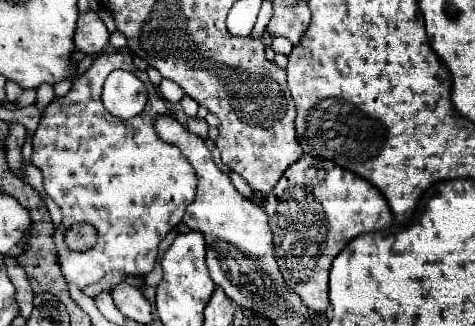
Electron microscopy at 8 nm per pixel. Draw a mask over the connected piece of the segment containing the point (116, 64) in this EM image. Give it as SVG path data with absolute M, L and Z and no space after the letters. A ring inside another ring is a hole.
M114 51L114 53L98 55L92 67L72 83L72 89L68 91L68 95L62 99L54 99L46 107L40 119L38 131L32 139L32 145L34 145L32 163L42 171L44 189L48 197L52 197L58 203L64 215L62 225L54 233L54 243L58 247L58 263L62 267L62 275L66 281L76 283L80 289L84 289L86 285L98 283L110 269L120 269L120 271L134 273L134 275L150 273L158 257L160 241L182 221L186 207L194 201L196 183L198 183L196 173L192 165L186 161L186 157L176 147L172 147L170 143L158 137L154 129L154 121L160 115L174 117L174 109L170 107L166 99L158 95L146 71L140 71L134 67L130 51ZM114 69L126 69L134 73L136 77L144 81L148 89L146 109L132 119L118 119L110 115L102 105L102 99L100 99L102 85ZM76 223L90 223L98 233L96 245L82 253L70 251L64 243L66 229Z

